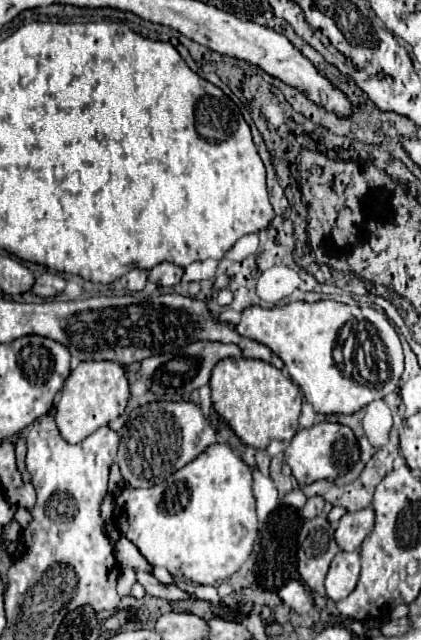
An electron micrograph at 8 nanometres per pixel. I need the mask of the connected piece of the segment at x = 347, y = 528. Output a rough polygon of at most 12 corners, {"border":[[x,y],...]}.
{"border":[[368,506],[346,512],[334,538],[340,550],[360,550],[374,528]]}

